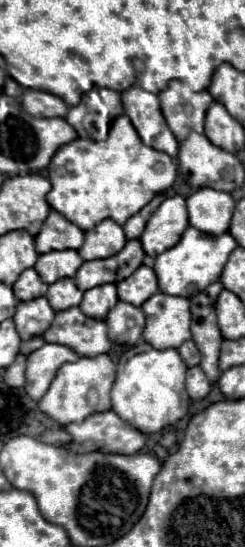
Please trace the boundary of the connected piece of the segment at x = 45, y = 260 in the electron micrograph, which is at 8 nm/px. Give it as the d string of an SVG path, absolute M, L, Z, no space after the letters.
M60 250L60 252L40 254L34 264L34 270L38 272L40 280L44 280L46 284L52 284L66 276L72 278L82 262L84 260L76 250Z

